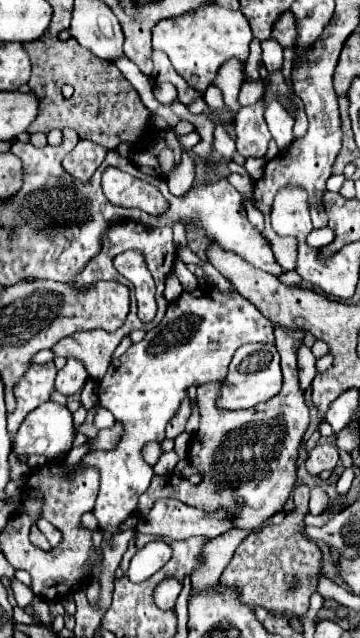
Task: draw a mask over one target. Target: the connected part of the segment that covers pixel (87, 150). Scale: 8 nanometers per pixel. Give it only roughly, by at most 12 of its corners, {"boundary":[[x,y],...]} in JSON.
{"boundary":[[78,141],[62,161],[64,169],[88,181],[104,161],[106,149]]}

